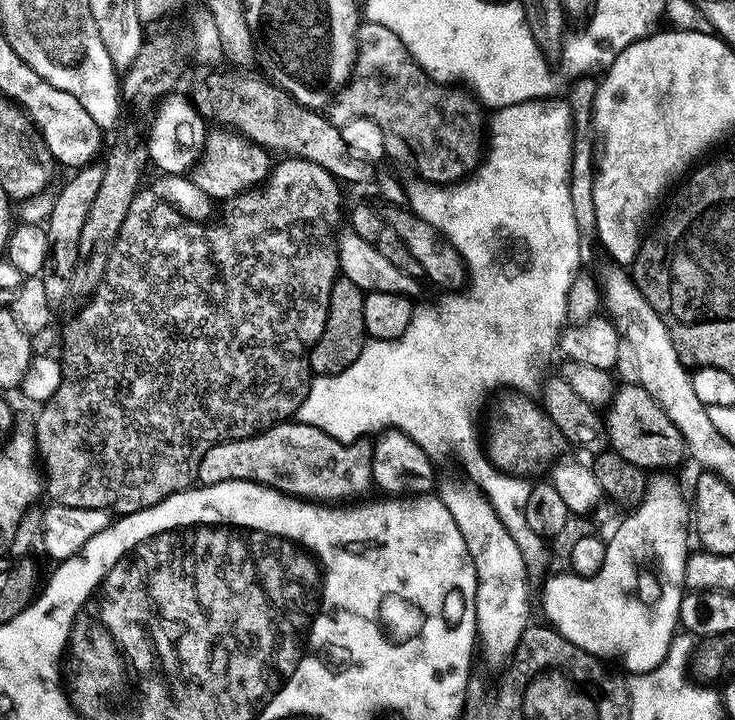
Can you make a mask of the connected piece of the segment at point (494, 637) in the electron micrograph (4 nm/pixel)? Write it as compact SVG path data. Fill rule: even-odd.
M448 480L439 485L438 495L440 501L450 510L454 522L458 522L458 530L462 530L462 538L466 542L466 550L474 562L474 574L476 575L476 597L474 598L474 610L476 611L476 639L479 651L484 651L484 656L492 664L503 665L511 660L524 631L529 628L532 616L532 604L534 608L534 592L528 589L528 571L530 565L524 560L522 550L518 548L510 533L498 518L491 502L481 491L471 483L463 484L460 480Z

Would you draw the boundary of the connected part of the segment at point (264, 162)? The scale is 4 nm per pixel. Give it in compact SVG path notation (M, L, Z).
M220 130L224 132L209 131L204 139L204 152L200 161L191 173L190 179L212 199L213 202L230 202L235 196L243 192L259 189L272 171L273 161L268 160L269 149L260 144L253 144L246 136L235 130Z

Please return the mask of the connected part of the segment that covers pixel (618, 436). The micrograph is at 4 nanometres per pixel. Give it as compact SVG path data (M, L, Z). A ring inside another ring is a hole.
M621 383L617 387L606 412L606 423L611 451L622 454L622 458L626 458L626 462L634 462L634 466L645 470L668 470L664 468L676 468L686 460L684 439L682 434L678 434L678 426L674 426L674 422L666 418L666 410L658 406L658 402L640 383Z

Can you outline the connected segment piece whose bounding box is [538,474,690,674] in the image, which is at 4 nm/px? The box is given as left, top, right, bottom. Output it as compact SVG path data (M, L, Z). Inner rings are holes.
M660 474L657 476L660 476L657 478L657 480L655 480L655 478L649 479L648 489L646 490L646 494L644 495L644 501L642 501L642 503L640 503L639 506L637 506L637 508L631 509L631 511L629 511L627 515L625 515L628 517L626 517L625 520L622 521L621 524L618 525L617 528L613 530L612 536L609 535L607 537L608 545L606 546L606 562L602 562L602 570L598 570L598 574L594 574L593 576L573 576L571 571L564 570L564 573L562 573L561 576L550 577L549 580L546 581L544 584L544 593L542 593L541 596L539 593L538 596L539 607L540 604L542 607L544 607L545 618L543 617L543 619L547 621L547 623L551 625L551 627L555 628L558 634L562 634L562 638L566 638L574 646L578 646L579 648L581 648L583 652L588 652L589 654L591 654L591 656L595 656L596 659L601 662L609 662L608 660L617 660L617 662L620 663L621 666L625 668L626 670L625 673L628 674L635 674L637 672L649 672L650 670L654 670L666 658L666 654L668 653L668 651L670 650L670 646L672 645L672 640L676 636L676 633L678 631L678 625L680 624L680 607L682 606L682 598L686 594L684 575L686 574L686 564L688 557L690 555L690 547L688 548L688 536L690 540L690 504L689 501L688 504L686 501L684 501L684 496L682 493L680 493L679 486L676 485L674 481L667 480L667 478L664 477L667 475Z

